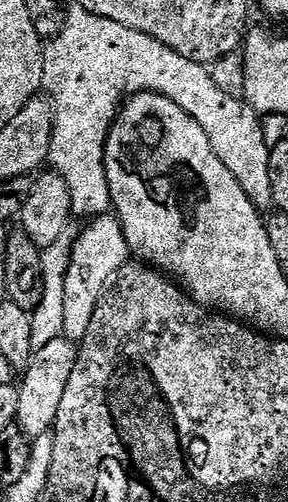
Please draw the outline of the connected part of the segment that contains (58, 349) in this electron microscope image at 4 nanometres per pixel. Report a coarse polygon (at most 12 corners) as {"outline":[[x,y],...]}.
{"outline":[[79,347],[34,351],[18,386],[19,430],[51,433]]}

